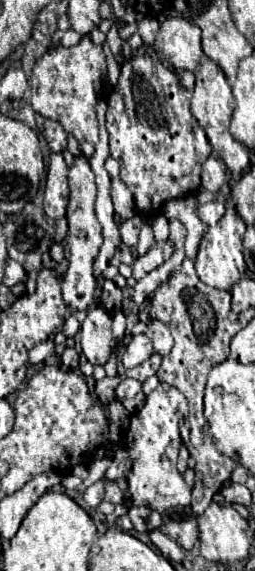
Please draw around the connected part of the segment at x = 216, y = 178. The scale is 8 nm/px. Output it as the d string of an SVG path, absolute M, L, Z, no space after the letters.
M209 157L203 163L203 171L201 171L200 185L202 189L208 190L213 193L218 193L221 185L225 184L226 167L223 165L221 159Z

